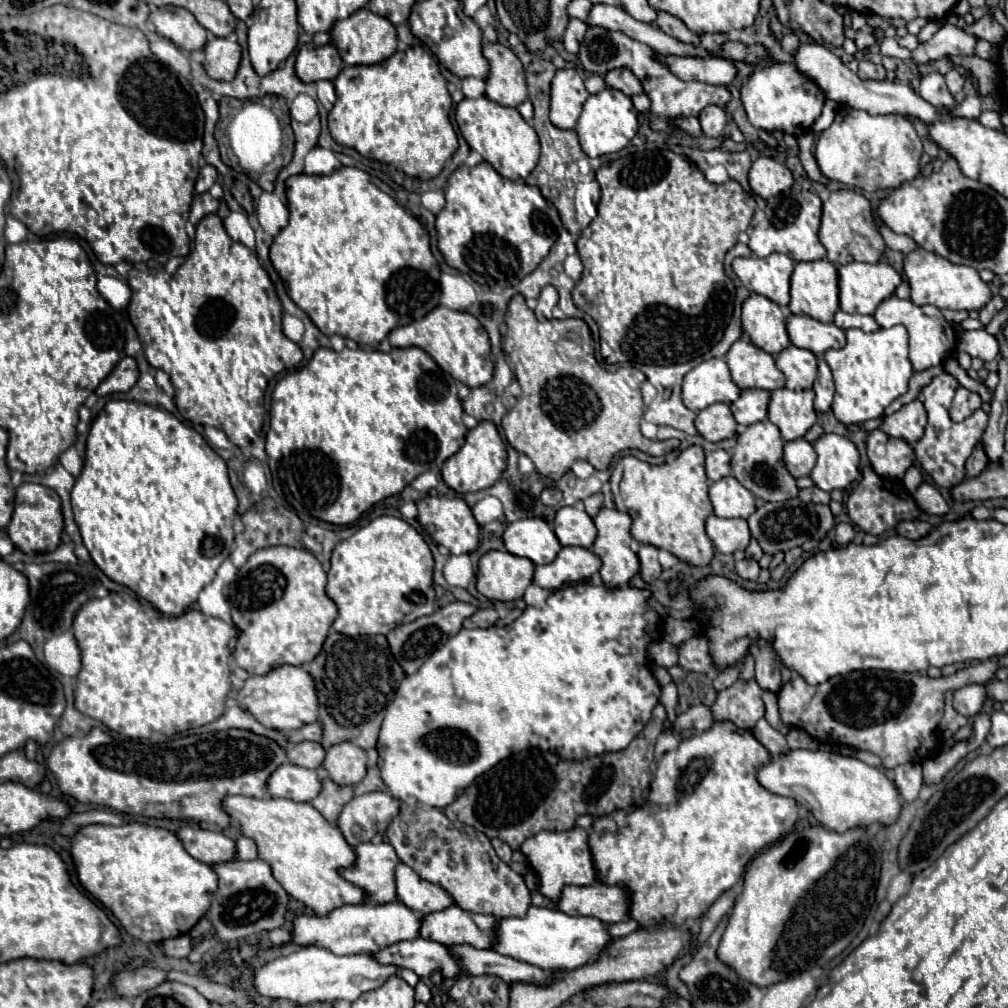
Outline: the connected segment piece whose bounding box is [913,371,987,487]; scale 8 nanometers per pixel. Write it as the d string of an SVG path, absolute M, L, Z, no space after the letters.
M943 371L939 375L935 375L931 379L931 383L925 385L917 395L917 399L927 409L929 421L927 421L927 427L925 427L925 435L913 447L915 457L921 463L921 467L933 477L933 481L941 487L951 487L951 485L957 485L965 479L965 461L971 455L971 451L975 449L975 445L981 441L981 435L987 427L987 413L983 409L973 411L961 423L955 423L949 417L949 407L951 407L951 401L955 397L957 387L959 387L959 381L951 373Z

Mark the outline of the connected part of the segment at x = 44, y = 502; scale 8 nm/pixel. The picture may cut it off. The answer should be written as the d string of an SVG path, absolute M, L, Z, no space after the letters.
M23 483L21 487L17 487L15 511L7 527L7 535L13 541L13 545L27 555L49 553L55 551L57 545L61 543L61 533L63 533L63 515L59 495L53 489L35 483Z

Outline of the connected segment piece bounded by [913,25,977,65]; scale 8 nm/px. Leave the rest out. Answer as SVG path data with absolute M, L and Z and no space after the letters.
M943 25L931 41L919 45L913 51L913 61L917 65L925 65L949 55L975 55L975 45L977 37L973 37L973 33L955 25Z

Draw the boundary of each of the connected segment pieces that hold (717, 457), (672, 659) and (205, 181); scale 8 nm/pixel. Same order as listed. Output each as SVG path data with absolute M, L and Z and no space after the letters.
M717 449L717 451L709 453L709 455L705 457L707 477L709 477L711 481L719 481L719 479L731 475L731 463L729 463L729 461L731 461L731 457L729 457L729 453L723 451L723 449Z
M657 639L647 647L647 659L649 659L649 663L661 665L661 667L673 667L673 665L677 665L675 645L671 645L663 639Z
M205 165L205 167L201 167L201 171L199 171L199 179L197 179L197 183L195 183L195 191L197 191L197 193L205 193L205 191L209 191L209 187L211 187L215 181L217 181L217 169L213 169L211 165Z

